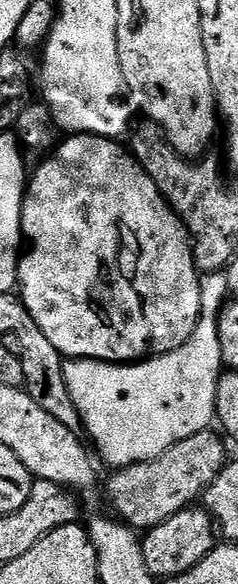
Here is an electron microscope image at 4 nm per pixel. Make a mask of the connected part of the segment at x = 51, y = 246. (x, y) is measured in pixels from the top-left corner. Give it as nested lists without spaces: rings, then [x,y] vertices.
[[[76,134],[64,139],[64,142],[62,139],[55,149],[40,161],[44,162],[33,170],[23,196],[23,237],[26,250],[19,264],[17,286],[21,291],[25,308],[29,308],[29,316],[37,320],[41,332],[45,332],[45,336],[49,339],[49,344],[53,344],[53,348],[57,348],[57,352],[67,360],[93,358],[100,362],[130,364],[148,356],[167,354],[170,350],[177,349],[181,344],[185,344],[185,340],[189,340],[189,336],[195,331],[201,308],[199,291],[201,275],[195,266],[195,247],[187,225],[176,216],[173,207],[163,199],[157,184],[153,184],[153,180],[145,172],[145,168],[141,168],[134,154],[124,147],[123,151],[118,141],[99,138],[96,134]]]

